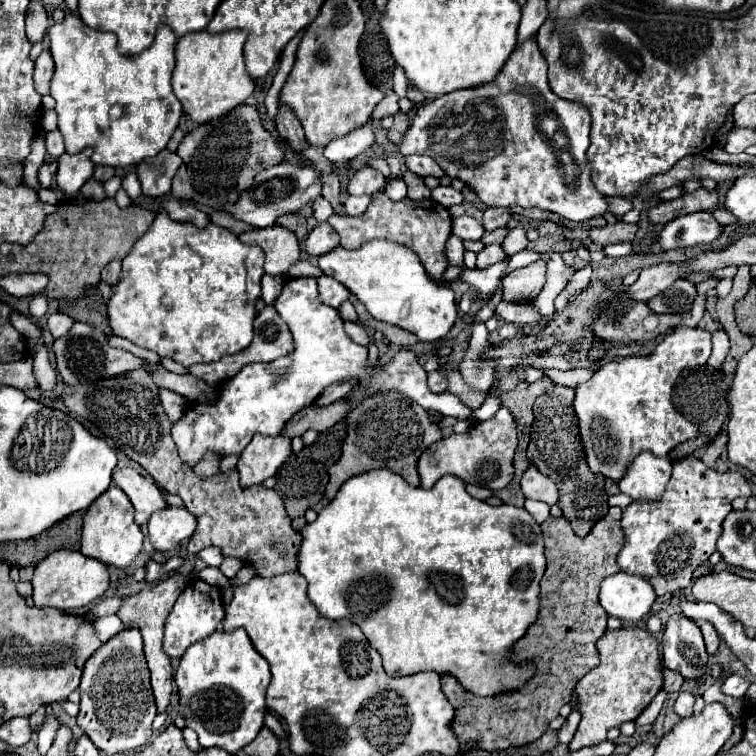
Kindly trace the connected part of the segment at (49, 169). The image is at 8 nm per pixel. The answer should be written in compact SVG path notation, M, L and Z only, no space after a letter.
M42 164L40 166L40 184L42 184L42 188L50 188L52 186L54 174L56 174L56 166L54 164Z

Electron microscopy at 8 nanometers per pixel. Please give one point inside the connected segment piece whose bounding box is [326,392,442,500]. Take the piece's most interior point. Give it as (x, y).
(389, 431)

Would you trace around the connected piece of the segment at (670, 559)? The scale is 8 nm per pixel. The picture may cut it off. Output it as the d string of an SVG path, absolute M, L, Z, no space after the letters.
M694 456L676 460L672 466L672 478L660 500L632 502L624 510L622 526L624 526L624 534L626 534L626 544L624 544L622 552L618 554L620 568L628 574L648 580L658 596L674 594L678 590L688 588L692 584L694 570L716 552L716 540L720 538L722 522L728 516L728 510L732 510L732 500L750 498L750 496L752 496L752 488L738 470L718 472L714 468L708 468L700 458L694 458Z

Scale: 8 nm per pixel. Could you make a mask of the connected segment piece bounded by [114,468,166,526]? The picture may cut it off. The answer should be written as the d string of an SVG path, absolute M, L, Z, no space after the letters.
M124 468L124 470L114 470L114 484L126 492L130 502L134 504L134 520L136 524L144 526L150 518L152 512L160 510L166 506L160 488L150 476L142 476L134 468Z

